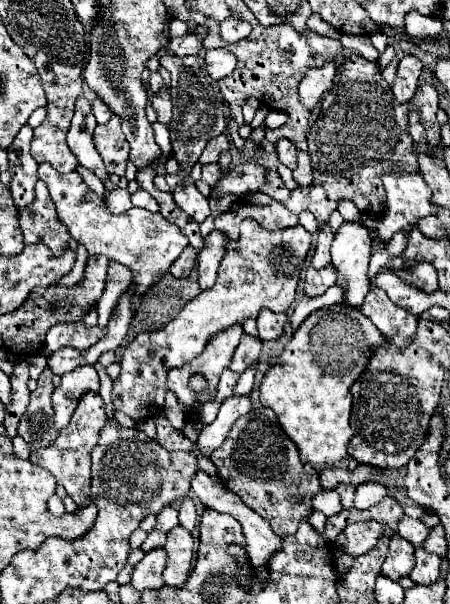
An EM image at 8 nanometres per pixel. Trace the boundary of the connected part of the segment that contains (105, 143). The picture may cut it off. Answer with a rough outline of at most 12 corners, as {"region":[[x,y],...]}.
{"region":[[122,121],[96,125],[94,145],[106,171],[122,177],[130,147]]}

